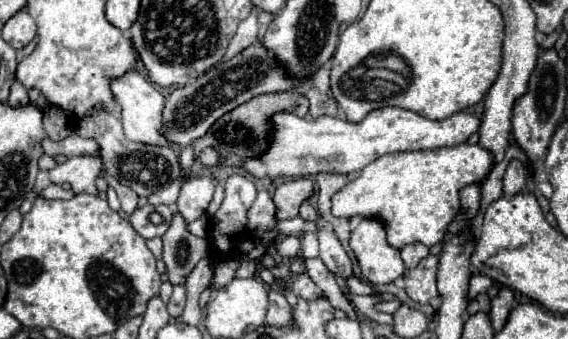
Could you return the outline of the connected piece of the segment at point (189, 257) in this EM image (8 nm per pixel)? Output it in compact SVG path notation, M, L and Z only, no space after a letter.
M174 214L172 226L162 236L164 242L164 264L168 270L170 284L184 284L194 266L210 256L206 238L198 238L186 230L186 222L180 214Z

